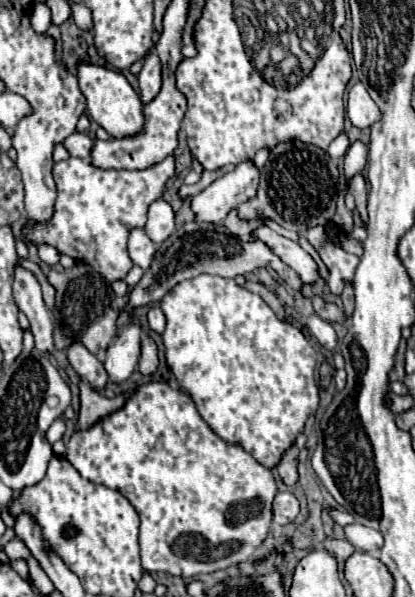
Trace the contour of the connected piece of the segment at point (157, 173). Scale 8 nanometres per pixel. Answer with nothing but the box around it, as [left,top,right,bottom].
[21,156,175,282]

